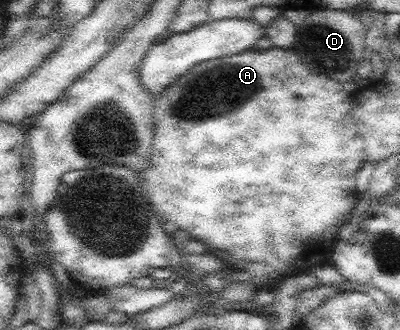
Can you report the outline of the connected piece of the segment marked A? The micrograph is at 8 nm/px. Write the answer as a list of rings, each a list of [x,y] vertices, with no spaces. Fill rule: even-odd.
[[[272,46],[272,48],[264,50],[246,50],[244,54],[236,54],[232,58],[214,58],[212,62],[202,62],[200,64],[200,72],[188,71],[178,78],[178,82],[171,82],[168,88],[155,98],[156,110],[154,110],[154,122],[155,124],[155,136],[154,146],[152,147],[152,160],[150,160],[150,166],[144,170],[144,178],[146,178],[146,192],[150,192],[150,203],[155,214],[158,214],[158,220],[164,224],[164,222],[174,222],[182,232],[188,232],[192,238],[200,240],[207,246],[208,253],[218,257],[226,264],[233,268],[239,268],[247,270],[252,275],[252,282],[257,286],[257,290],[261,288],[274,287],[277,288],[279,283],[289,276],[299,275],[303,272],[312,273],[316,263],[331,262],[333,246],[338,239],[340,227],[344,223],[349,222],[350,213],[356,201],[359,199],[359,194],[356,190],[357,174],[362,165],[365,163],[365,145],[364,139],[358,134],[358,129],[355,121],[353,120],[353,105],[355,103],[355,95],[347,92],[342,87],[342,83],[338,82],[335,78],[330,78],[325,74],[316,74],[316,71],[309,69],[305,62],[300,58],[298,53],[294,52],[294,49],[283,49]]]

